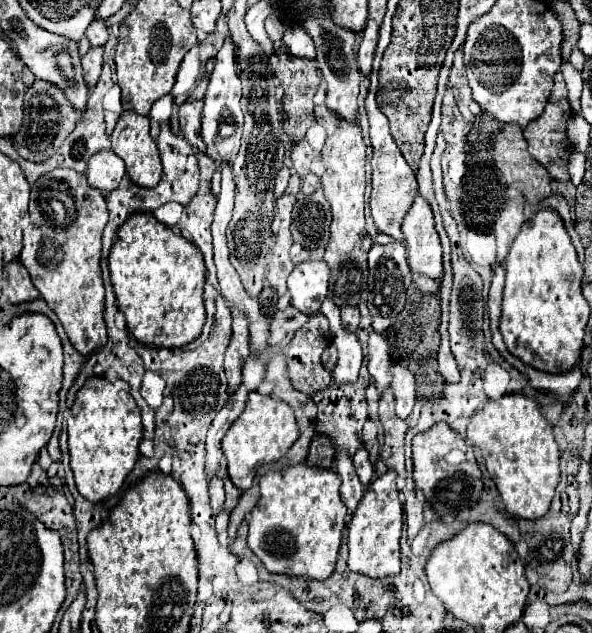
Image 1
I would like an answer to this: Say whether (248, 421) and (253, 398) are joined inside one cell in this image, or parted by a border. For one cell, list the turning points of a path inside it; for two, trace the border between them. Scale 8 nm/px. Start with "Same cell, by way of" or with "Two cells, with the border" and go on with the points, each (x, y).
Same cell, by way of (256, 414)

